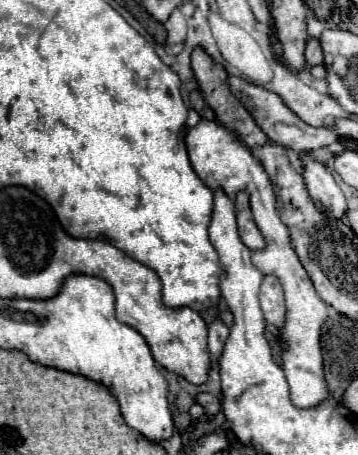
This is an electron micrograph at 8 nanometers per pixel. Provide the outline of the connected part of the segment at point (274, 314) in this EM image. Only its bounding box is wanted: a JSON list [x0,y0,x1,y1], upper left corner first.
[261,275,285,327]

